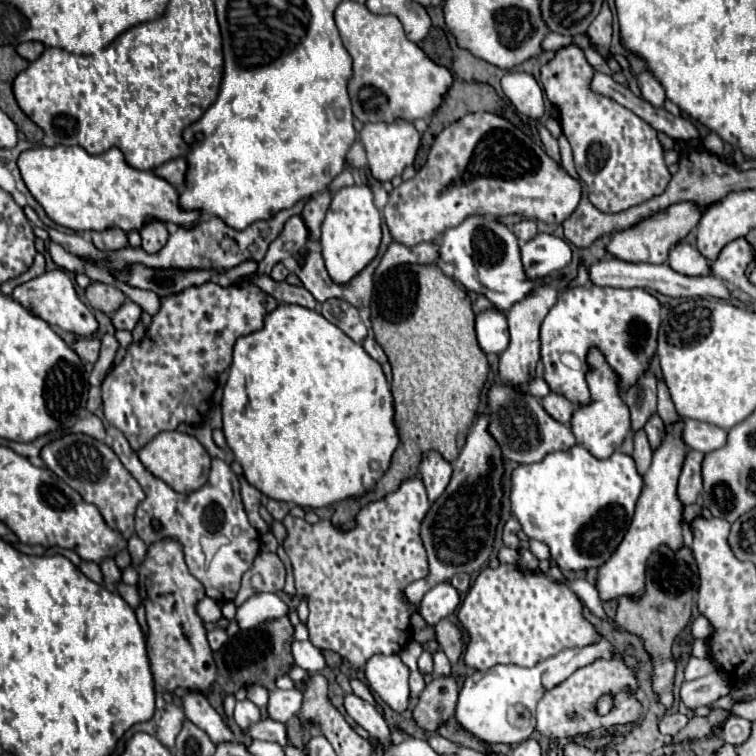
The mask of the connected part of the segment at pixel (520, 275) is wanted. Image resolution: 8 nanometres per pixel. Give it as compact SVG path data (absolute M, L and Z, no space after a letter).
M470 216L460 226L442 232L436 238L438 260L454 264L454 278L476 294L486 294L498 310L508 310L528 292L546 280L528 280L520 262L520 248L514 232L492 216Z

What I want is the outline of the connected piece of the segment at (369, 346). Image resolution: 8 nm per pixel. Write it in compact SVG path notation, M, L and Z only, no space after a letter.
M370 332L368 336L366 336L366 340L364 340L364 350L376 360L376 362L380 362L380 364L384 364L386 362L386 354L384 354L384 350L376 344L376 340L374 340L374 334Z

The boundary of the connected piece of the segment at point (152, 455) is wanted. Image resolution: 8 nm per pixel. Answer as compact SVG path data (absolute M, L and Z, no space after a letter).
M178 430L156 434L146 446L138 450L138 458L156 478L164 480L170 488L182 494L194 492L200 486L204 486L210 474L210 456L206 448L194 436L178 432Z

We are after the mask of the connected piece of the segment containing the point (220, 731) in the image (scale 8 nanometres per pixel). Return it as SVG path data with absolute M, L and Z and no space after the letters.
M192 692L184 698L184 714L186 718L196 724L198 728L202 728L210 740L214 744L222 744L222 742L234 742L234 734L228 728L228 724L224 722L222 714L216 712L210 702L206 700L204 694L200 692Z

